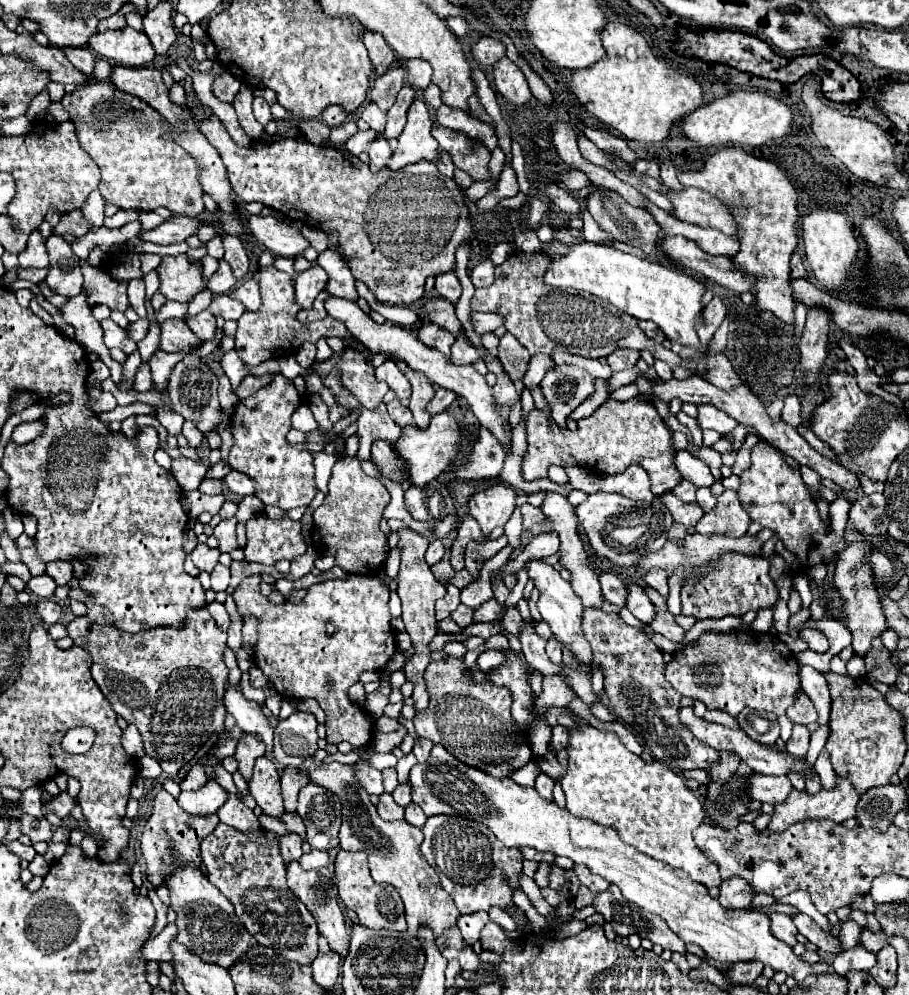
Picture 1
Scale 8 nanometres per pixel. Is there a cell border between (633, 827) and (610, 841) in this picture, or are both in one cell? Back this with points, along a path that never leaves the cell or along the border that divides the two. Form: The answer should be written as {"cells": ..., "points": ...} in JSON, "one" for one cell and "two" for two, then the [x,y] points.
{"cells":"two","points":[[567,808],[576,816],[613,828],[626,844],[635,846],[636,850],[654,858],[654,860],[672,866]]}

